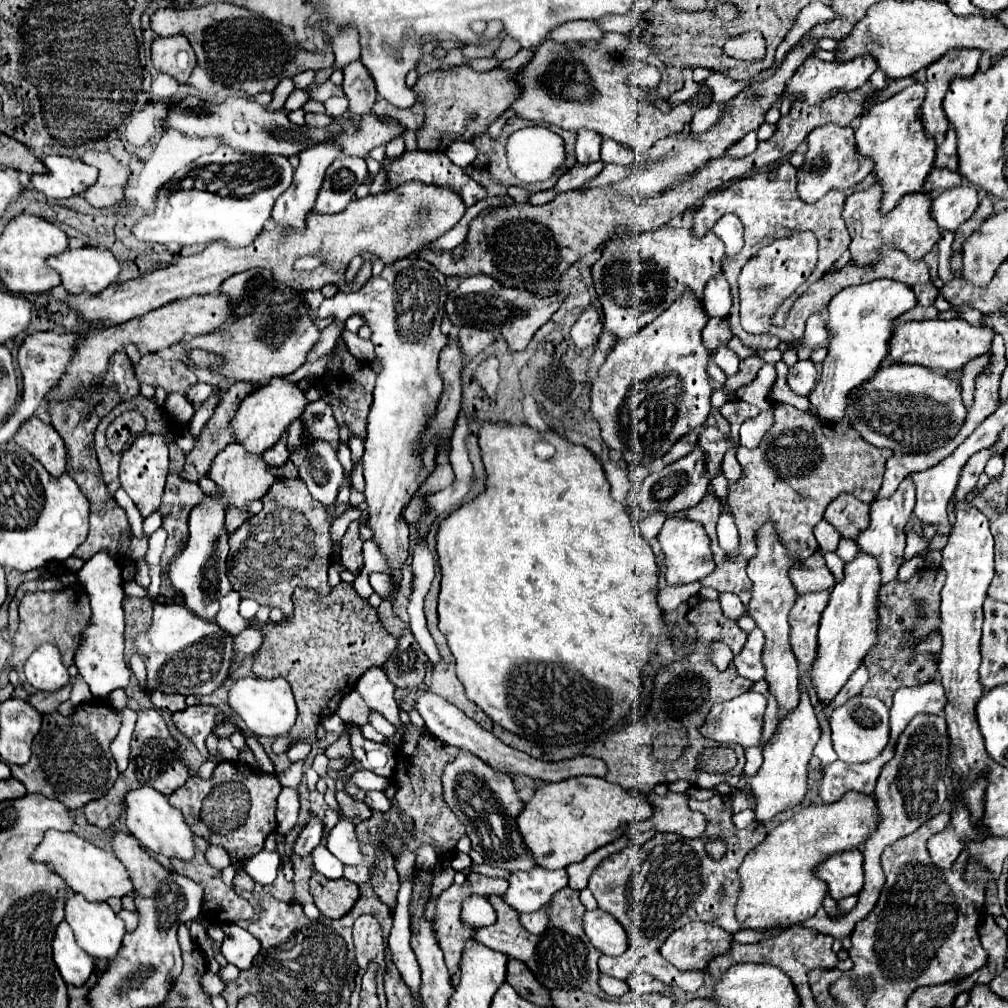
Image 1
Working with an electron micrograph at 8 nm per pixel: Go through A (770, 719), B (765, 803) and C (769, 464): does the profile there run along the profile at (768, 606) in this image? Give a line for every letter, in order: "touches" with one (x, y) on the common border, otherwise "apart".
A: touches (778, 705)
B: touches (793, 708)
C: touches (756, 549)

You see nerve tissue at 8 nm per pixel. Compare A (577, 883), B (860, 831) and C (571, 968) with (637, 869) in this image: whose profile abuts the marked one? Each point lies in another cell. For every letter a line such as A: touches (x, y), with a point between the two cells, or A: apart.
A: touches (592, 873)
B: touches (739, 883)
C: touches (597, 963)

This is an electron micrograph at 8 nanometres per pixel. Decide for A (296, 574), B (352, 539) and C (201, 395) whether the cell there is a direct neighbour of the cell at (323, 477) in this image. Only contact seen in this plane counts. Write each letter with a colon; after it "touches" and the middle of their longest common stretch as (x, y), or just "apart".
A: touches (318, 501)
B: apart
C: apart

